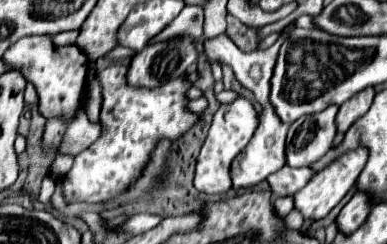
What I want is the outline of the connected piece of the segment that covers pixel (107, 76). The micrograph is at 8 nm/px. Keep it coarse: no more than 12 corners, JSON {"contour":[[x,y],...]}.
{"contour":[[126,65],[98,73],[104,133],[76,157],[68,201],[100,203],[140,175],[160,137],[200,117],[184,77],[128,85]]}

